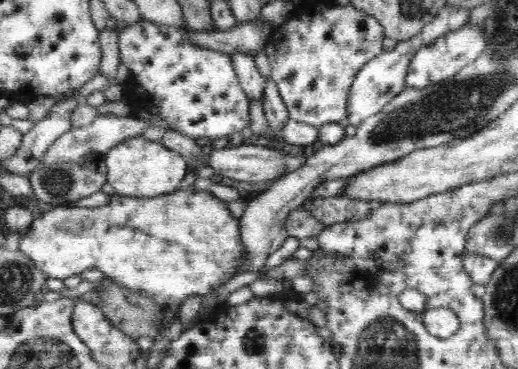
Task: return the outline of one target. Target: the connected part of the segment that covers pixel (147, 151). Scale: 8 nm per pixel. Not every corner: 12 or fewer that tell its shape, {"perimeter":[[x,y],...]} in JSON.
{"perimeter":[[143,136],[104,158],[121,196],[173,193],[189,169],[183,156]]}

